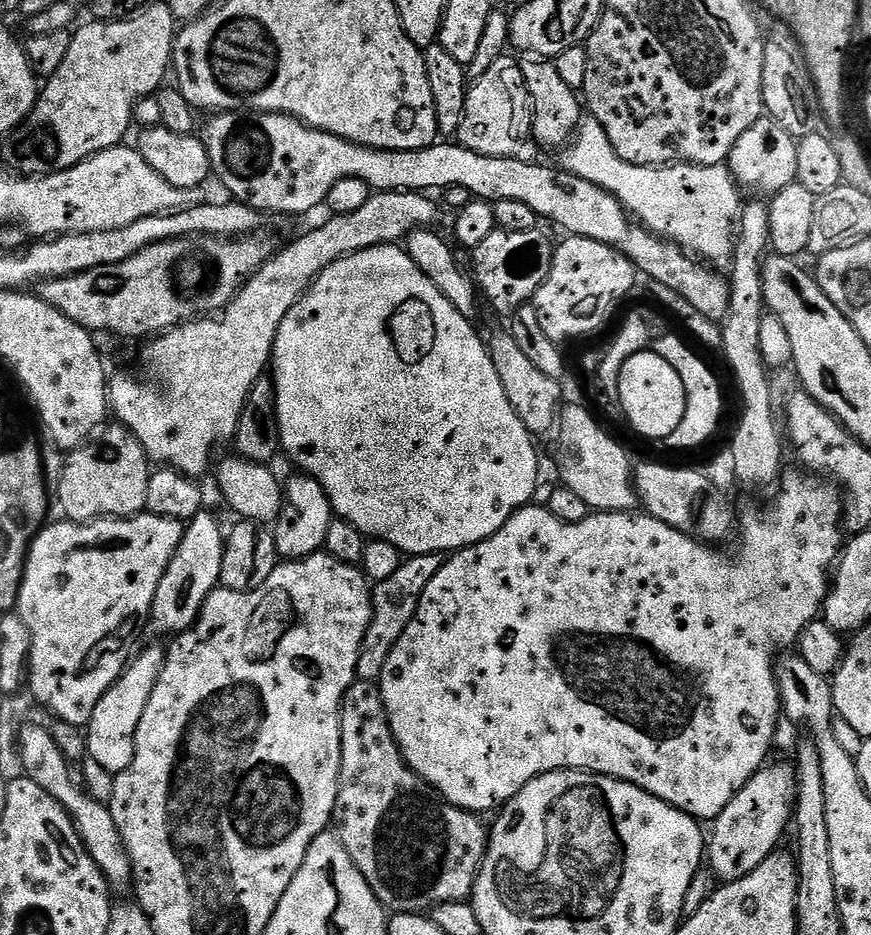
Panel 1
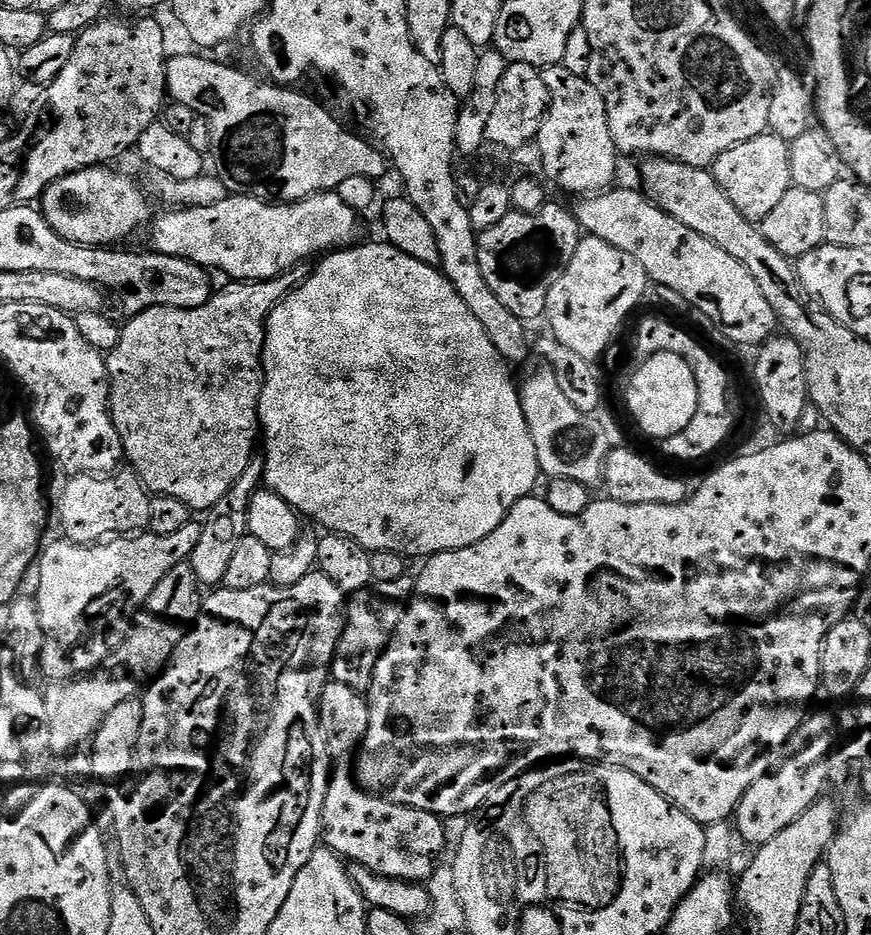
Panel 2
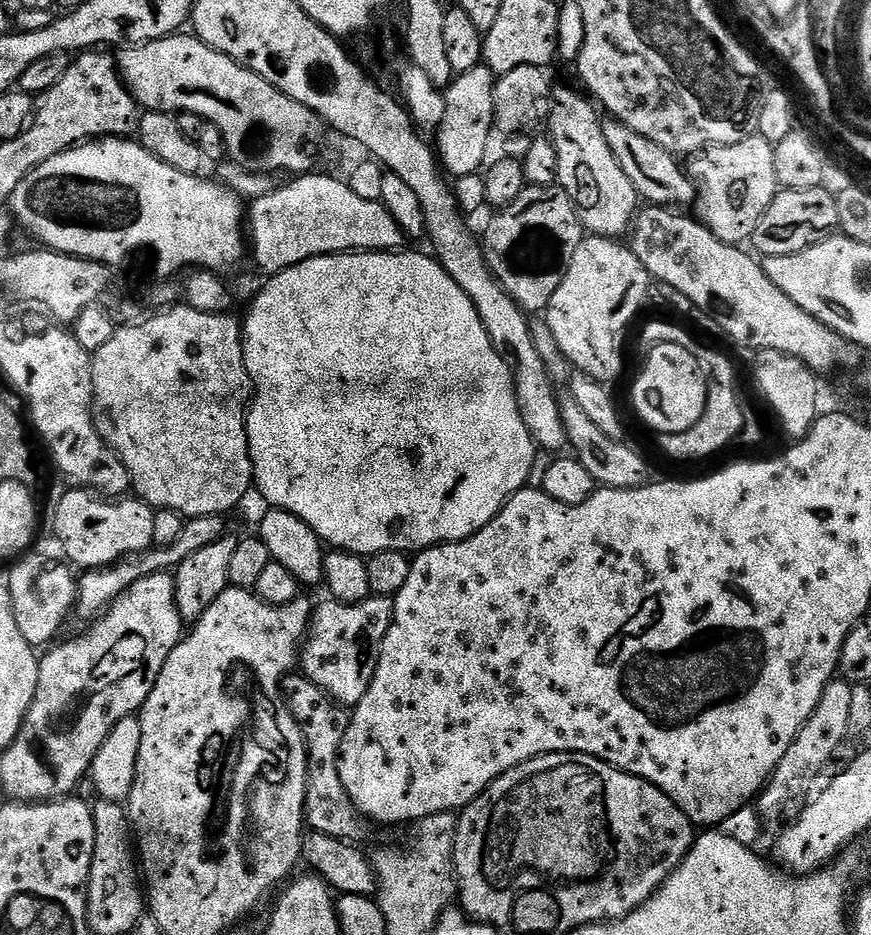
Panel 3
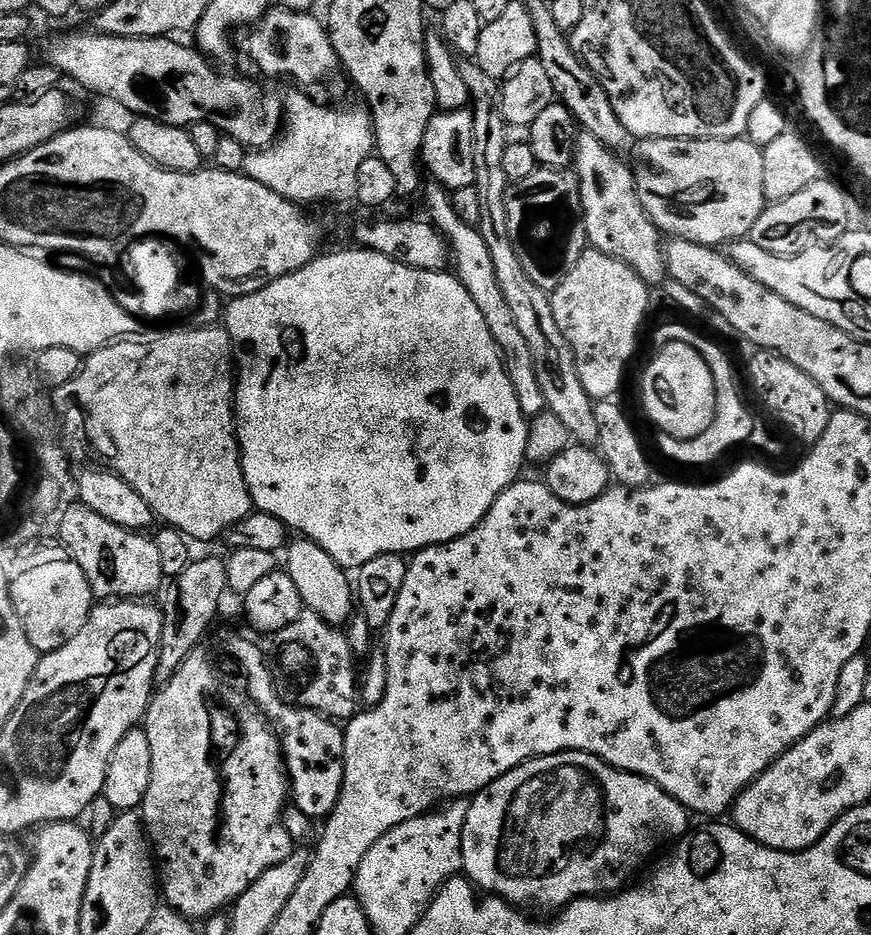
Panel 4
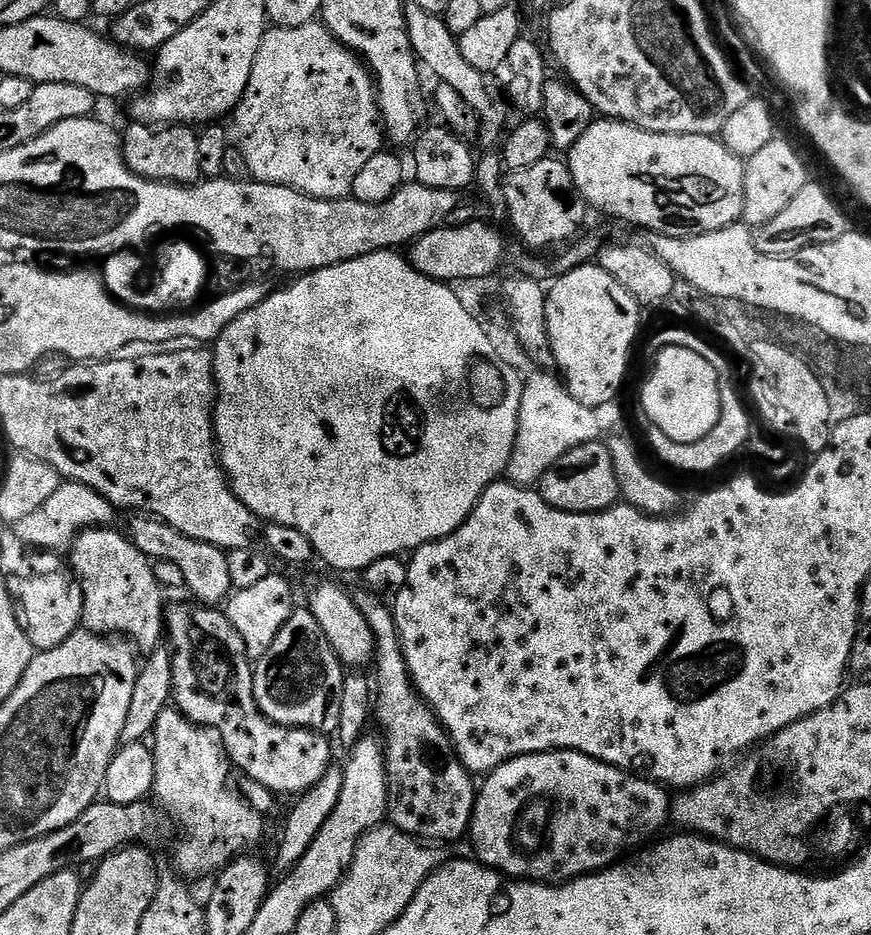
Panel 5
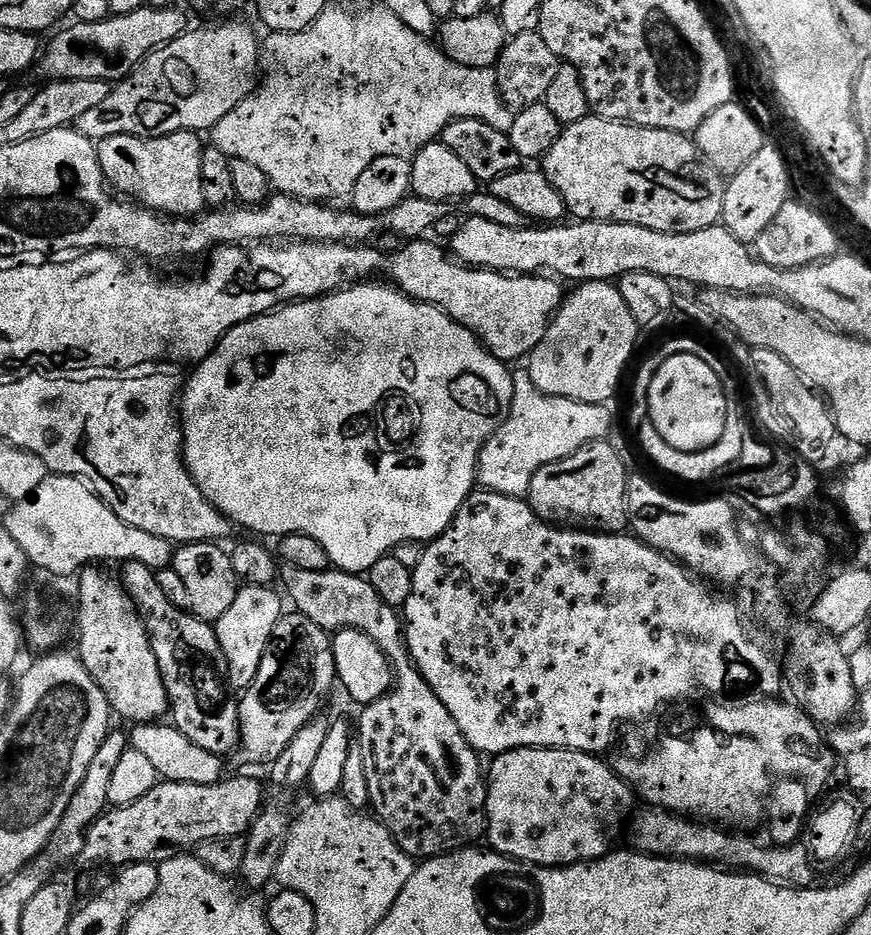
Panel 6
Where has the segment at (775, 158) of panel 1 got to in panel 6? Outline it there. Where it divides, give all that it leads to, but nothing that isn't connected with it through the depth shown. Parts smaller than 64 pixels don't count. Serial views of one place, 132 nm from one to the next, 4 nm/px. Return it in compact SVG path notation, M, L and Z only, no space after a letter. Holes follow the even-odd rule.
M590 114L582 122L574 122L561 131L558 142L554 142L554 146L550 146L550 150L542 157L542 170L546 174L546 178L550 178L554 190L558 190L558 194L562 194L565 209L571 215L573 212L573 217L576 220L622 222L634 226L646 226L646 230L658 230L670 234L706 230L707 228L715 228L721 223L720 215L722 214L722 202L724 201L725 177L705 157L701 156L700 149L682 132L658 130L657 128L640 128L637 124L620 124L617 120L604 120L601 116Z

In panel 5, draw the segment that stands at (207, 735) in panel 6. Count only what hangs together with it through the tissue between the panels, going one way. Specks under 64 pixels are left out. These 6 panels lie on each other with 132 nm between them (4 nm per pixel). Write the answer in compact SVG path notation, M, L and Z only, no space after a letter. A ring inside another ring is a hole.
M199 603L172 604L166 608L166 638L170 643L174 662L174 686L171 703L191 724L209 729L220 738L220 743L228 752L237 773L243 774L254 782L262 782L266 790L276 793L277 797L299 797L321 781L329 768L333 767L332 744L323 732L314 732L310 728L287 728L267 720L254 698L254 660L242 642L242 634L234 630L223 611Z

